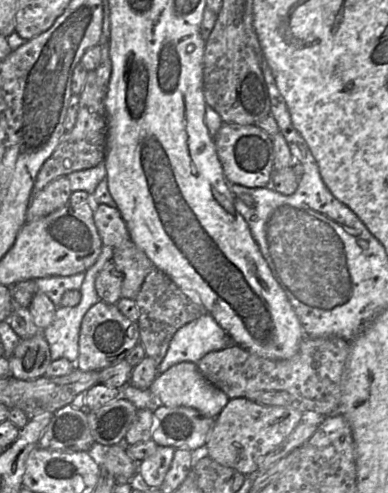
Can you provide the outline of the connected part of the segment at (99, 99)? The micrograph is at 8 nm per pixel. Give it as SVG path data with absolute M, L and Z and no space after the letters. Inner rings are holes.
M96 70L88 71L84 88L80 94L75 125L71 131L65 133L55 151L40 169L31 192L31 201L53 180L72 172L93 168L101 161L105 161L108 136L105 97L106 93L97 83Z

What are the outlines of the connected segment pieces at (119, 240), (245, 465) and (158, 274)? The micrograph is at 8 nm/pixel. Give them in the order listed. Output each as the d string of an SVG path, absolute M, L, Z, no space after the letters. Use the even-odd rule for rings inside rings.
M94 205L94 222L103 245L117 248L131 239L117 207Z
M246 397L231 398L215 417L205 453L217 463L234 468L245 476L255 475L260 459L292 432L303 414L299 408L264 405Z
M153 269L145 278L135 299L139 318L140 342L146 356L152 358L158 366L163 360L169 343L176 331L185 324L207 314L201 304L187 296L164 272Z

